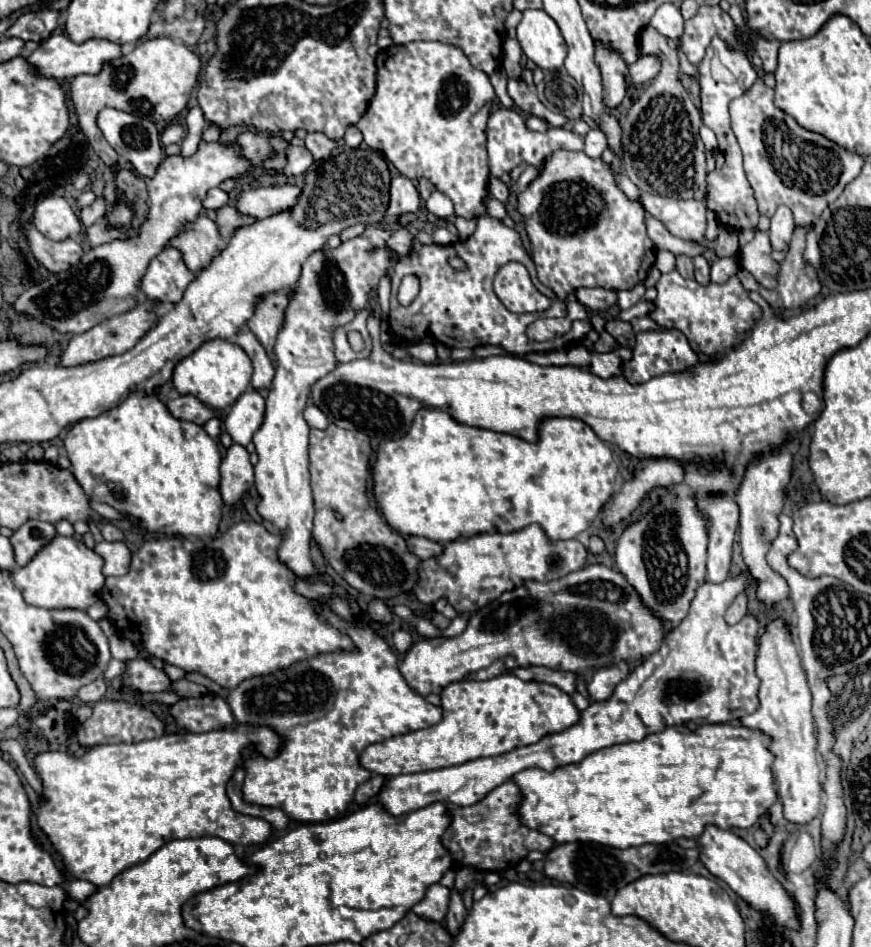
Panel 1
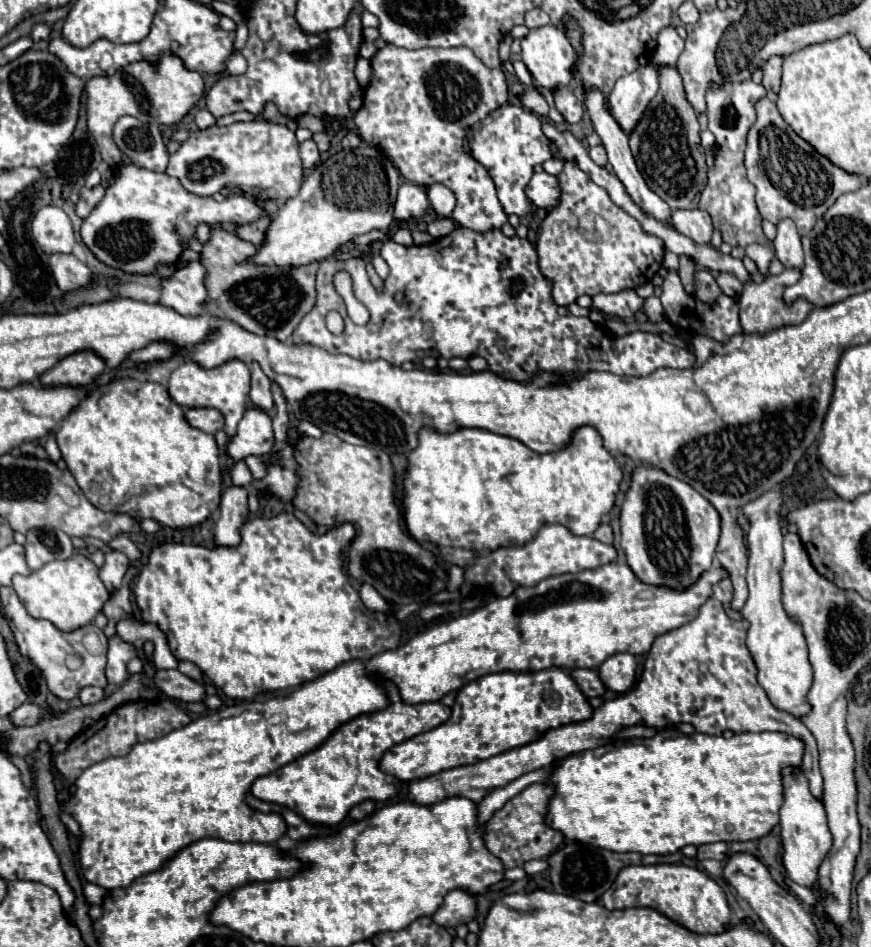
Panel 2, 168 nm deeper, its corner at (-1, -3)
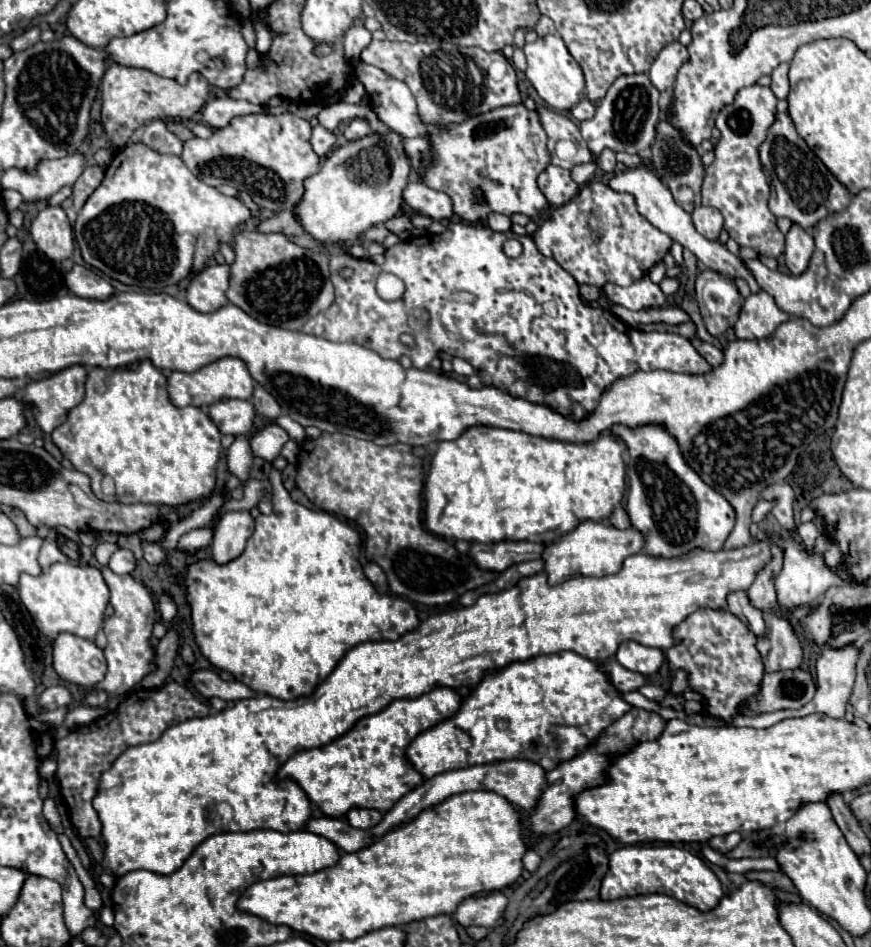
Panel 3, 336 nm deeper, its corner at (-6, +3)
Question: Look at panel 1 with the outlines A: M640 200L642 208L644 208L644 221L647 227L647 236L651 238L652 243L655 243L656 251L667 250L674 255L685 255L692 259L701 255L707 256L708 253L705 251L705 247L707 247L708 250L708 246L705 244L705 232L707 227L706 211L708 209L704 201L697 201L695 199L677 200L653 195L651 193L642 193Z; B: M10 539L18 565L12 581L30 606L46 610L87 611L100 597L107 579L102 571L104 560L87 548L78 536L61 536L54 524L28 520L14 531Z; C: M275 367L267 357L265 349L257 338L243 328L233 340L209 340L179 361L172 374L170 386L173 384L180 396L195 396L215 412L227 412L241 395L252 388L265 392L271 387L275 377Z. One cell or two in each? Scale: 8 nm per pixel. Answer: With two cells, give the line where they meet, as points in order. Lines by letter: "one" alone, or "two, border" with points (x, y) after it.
A: two, border (644, 211), (648, 211), (674, 235), (704, 244)
B: two, border (58, 535), (55, 535), (25, 564), (18, 567)
C: two, border (232, 341), (244, 351), (251, 362), (252, 374), (249, 382), (251, 387)

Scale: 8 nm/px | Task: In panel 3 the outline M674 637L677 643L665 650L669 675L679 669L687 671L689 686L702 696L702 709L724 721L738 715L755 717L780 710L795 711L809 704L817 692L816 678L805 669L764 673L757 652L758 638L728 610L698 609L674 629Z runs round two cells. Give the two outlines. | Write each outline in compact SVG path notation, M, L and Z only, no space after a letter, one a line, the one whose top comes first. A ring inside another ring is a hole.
M701 608L689 615L674 629L677 643L666 649L666 669L669 675L683 669L689 674L689 686L702 696L701 707L724 721L738 716L737 706L758 690L764 668L757 652L758 638L738 617L728 610Z
M805 669L764 673L758 690L737 706L737 714L755 717L780 710L795 711L809 704L815 692L816 678Z

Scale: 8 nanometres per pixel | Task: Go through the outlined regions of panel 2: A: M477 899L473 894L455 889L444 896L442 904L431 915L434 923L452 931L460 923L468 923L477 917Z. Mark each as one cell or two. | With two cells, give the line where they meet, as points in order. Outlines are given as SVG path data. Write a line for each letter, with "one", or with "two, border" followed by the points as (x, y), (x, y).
A: one

